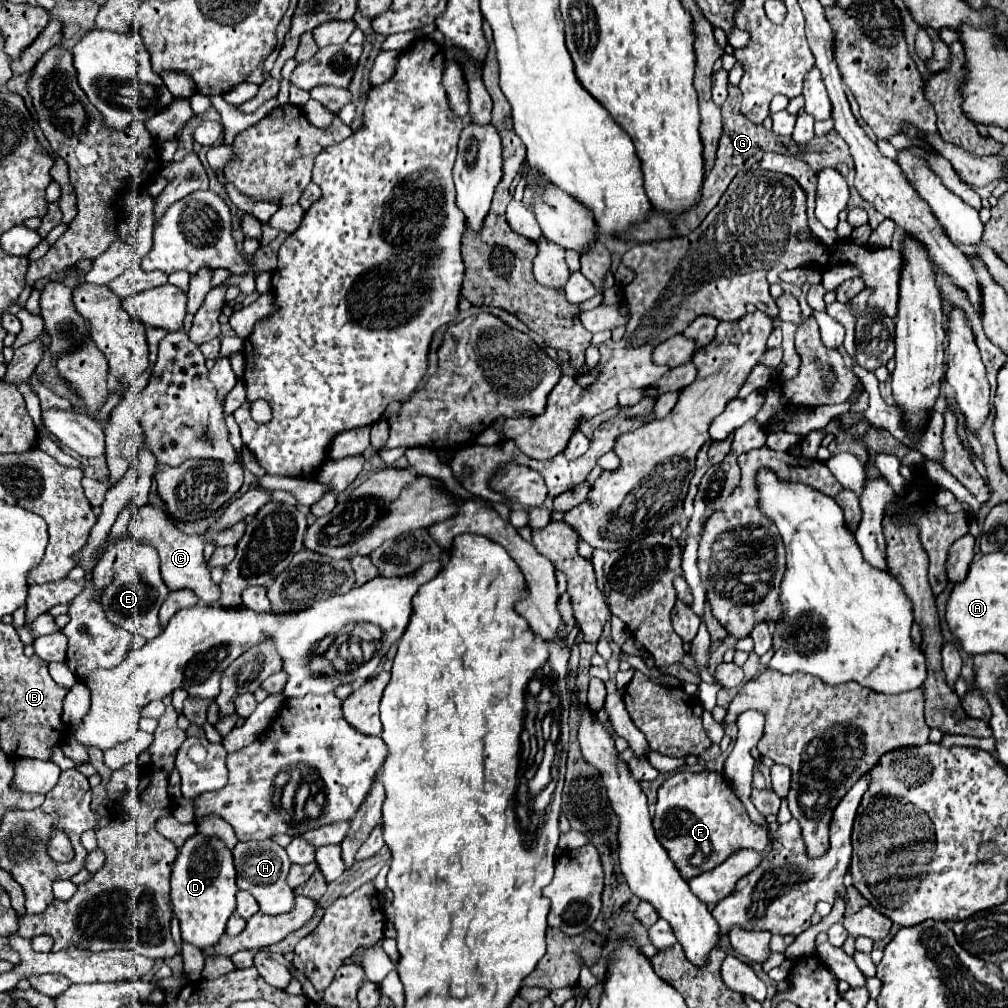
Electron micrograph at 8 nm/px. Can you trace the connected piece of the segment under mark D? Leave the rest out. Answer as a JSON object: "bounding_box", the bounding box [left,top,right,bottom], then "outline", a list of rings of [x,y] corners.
{"bounding_box":[172,833,236,949],"outline":[[[196,833],[190,837],[172,867],[172,907],[180,921],[182,941],[198,949],[218,943],[224,935],[226,921],[236,909],[236,871],[232,861],[232,851],[224,847],[222,841],[214,837],[204,837]]]}

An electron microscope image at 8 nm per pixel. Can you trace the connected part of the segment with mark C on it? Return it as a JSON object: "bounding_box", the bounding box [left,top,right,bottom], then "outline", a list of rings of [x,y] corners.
{"bounding_box":[130,505,220,605],"outline":[[[142,505],[134,507],[132,511],[132,521],[130,521],[130,535],[136,541],[152,545],[158,555],[160,555],[160,573],[170,591],[180,591],[180,589],[190,589],[196,593],[200,603],[204,605],[214,605],[220,595],[220,587],[212,581],[210,577],[210,567],[204,557],[204,541],[198,535],[186,535],[180,529],[176,529],[170,519],[158,511],[152,505]]]}

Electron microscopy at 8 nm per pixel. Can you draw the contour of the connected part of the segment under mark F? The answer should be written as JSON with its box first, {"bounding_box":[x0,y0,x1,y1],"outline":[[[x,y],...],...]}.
{"bounding_box":[654,771,768,879],"outline":[[[680,771],[666,779],[658,789],[654,829],[684,879],[714,869],[736,849],[752,847],[764,851],[768,847],[768,833],[750,821],[742,801],[718,771]]]}

